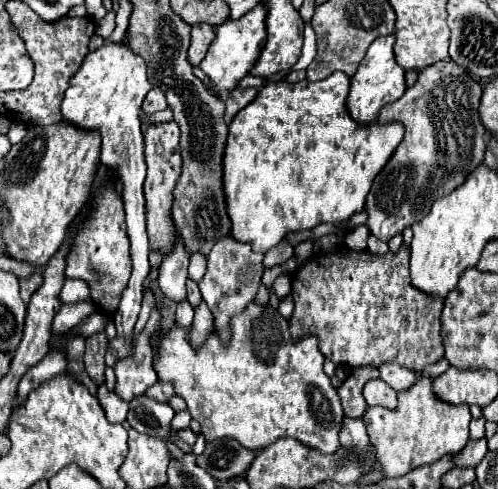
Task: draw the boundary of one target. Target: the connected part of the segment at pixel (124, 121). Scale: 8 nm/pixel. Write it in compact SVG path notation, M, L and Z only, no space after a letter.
M105 42L95 52L89 52L83 60L79 72L71 78L65 98L61 102L63 122L83 128L83 130L97 130L101 134L100 163L109 162L109 166L119 168L123 190L123 204L127 216L127 234L131 240L131 260L133 260L133 274L129 280L127 290L123 292L119 310L115 312L113 320L117 326L117 336L127 338L133 334L133 326L137 322L143 298L143 280L149 274L149 240L145 230L145 200L143 200L143 180L145 180L145 160L143 160L143 134L141 134L141 102L151 90L147 80L147 64L143 58L135 56L123 44Z

